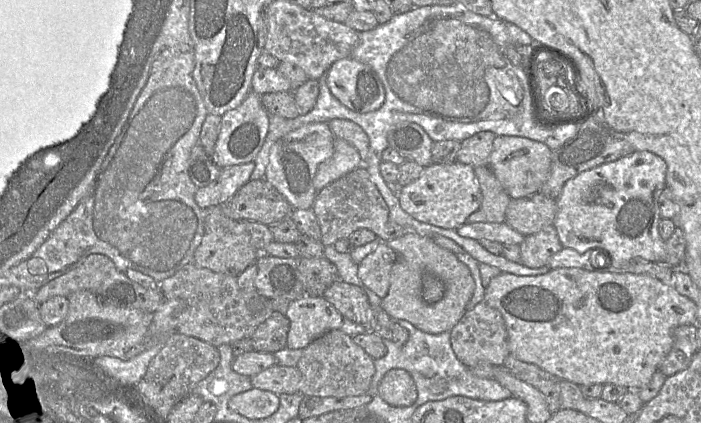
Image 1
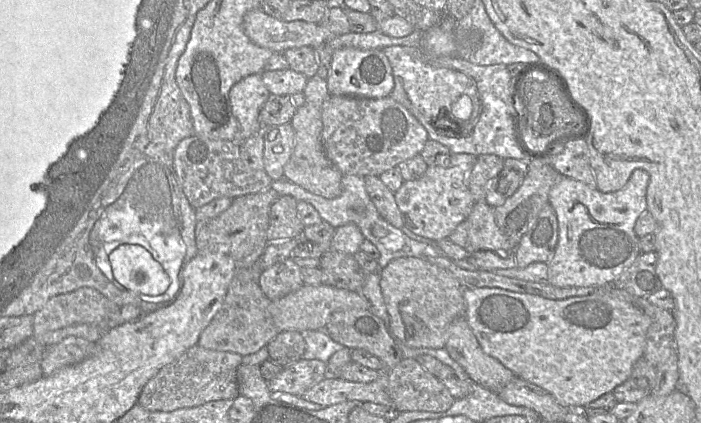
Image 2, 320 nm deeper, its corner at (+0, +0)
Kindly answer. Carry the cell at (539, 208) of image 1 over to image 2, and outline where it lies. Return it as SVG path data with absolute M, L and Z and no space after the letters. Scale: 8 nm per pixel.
M486 201L476 202L466 218L468 224L467 249L469 252L490 250L497 253L514 251L507 238L496 225L494 208Z

